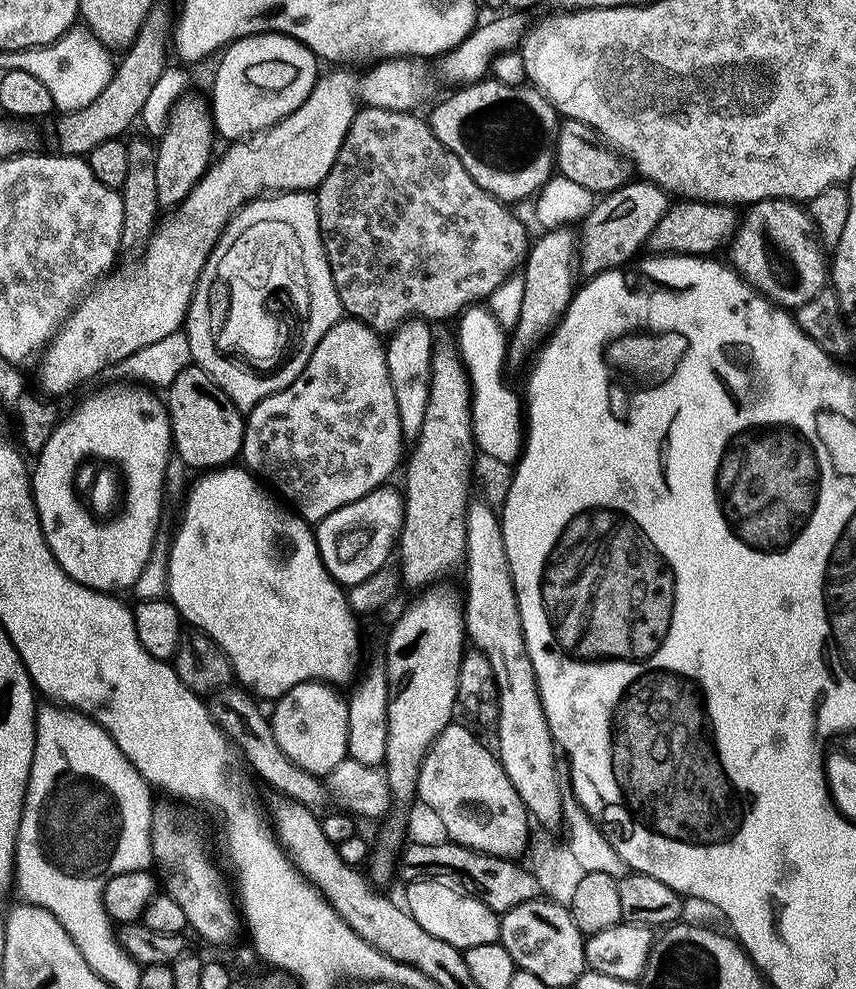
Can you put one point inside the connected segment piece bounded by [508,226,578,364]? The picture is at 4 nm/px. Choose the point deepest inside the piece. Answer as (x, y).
(550, 269)

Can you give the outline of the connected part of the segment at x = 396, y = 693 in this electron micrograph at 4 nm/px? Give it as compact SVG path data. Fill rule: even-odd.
M429 586L419 593L420 596L400 617L396 620L396 625L388 632L388 645L384 648L384 657L382 663L385 672L388 674L388 733L386 734L386 758L382 765L384 777L388 779L388 785L392 791L393 797L397 801L413 799L416 796L416 783L418 782L418 774L422 762L426 758L426 754L430 750L430 746L438 738L438 734L442 734L442 730L446 730L448 724L453 723L454 716L452 711L456 708L456 700L460 696L458 690L458 674L460 673L460 658L466 651L466 629L464 626L464 606L459 595L456 596L448 588L440 588L444 586Z

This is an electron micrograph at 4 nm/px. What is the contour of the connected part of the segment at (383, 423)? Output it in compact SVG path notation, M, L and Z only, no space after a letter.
M343 318L323 335L306 370L302 370L292 385L262 398L247 413L242 460L248 471L261 481L269 480L302 519L319 522L326 514L334 514L334 510L358 502L358 498L387 485L392 471L399 464L401 467L404 445L406 439L399 421L398 403L387 373L385 341L381 333L362 321Z

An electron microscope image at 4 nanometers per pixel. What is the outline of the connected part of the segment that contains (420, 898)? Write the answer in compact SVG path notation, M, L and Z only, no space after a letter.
M439 878L414 880L407 885L403 903L408 913L434 938L450 942L450 946L467 950L474 946L494 944L500 938L500 916L479 898Z

